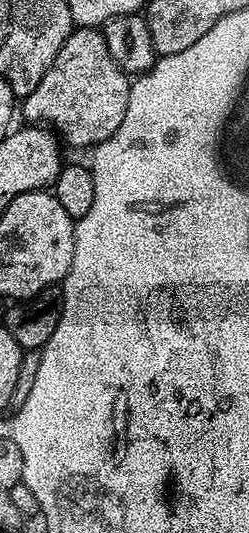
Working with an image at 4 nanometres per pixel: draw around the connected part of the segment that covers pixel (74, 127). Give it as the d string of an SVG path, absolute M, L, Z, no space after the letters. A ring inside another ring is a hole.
M76 27L65 38L65 46L57 50L57 58L53 58L53 66L45 70L45 78L37 82L37 90L25 97L21 104L21 116L31 126L50 126L57 133L60 141L71 148L94 149L95 145L105 142L121 126L121 118L125 118L125 110L129 106L131 80L128 73L122 72L113 62L109 54L109 46L105 46L105 38L99 28Z

